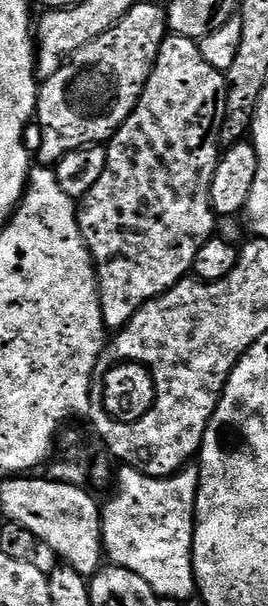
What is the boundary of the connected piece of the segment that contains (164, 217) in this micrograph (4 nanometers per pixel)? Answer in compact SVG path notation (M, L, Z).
M166 36L165 41L159 47L159 55L155 59L155 67L147 79L147 87L143 87L143 95L131 111L131 115L121 124L119 131L107 143L107 167L103 170L103 176L95 182L95 187L87 191L85 197L80 199L77 206L77 222L83 231L83 239L93 256L93 263L97 266L97 286L101 292L101 306L103 307L103 319L105 328L109 331L120 331L125 324L139 312L151 299L163 295L171 287L175 287L180 281L186 280L192 274L195 255L207 243L207 239L215 236L213 229L219 224L219 218L213 211L211 203L211 179L215 179L215 167L221 157L223 148L220 141L220 131L224 125L224 115L227 111L228 83L226 74L222 70L211 67L207 59L199 51L196 41L186 37Z

